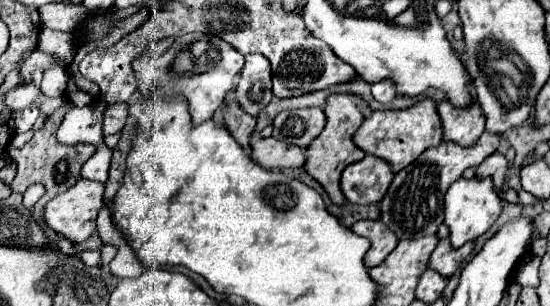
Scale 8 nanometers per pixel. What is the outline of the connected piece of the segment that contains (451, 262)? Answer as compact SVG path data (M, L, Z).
M450 237L440 239L438 247L434 249L434 253L430 257L430 267L436 269L438 273L442 273L444 277L450 277L462 265L462 261L468 259L468 255L472 251L474 251L474 241L468 241L460 249L454 249L450 245Z

